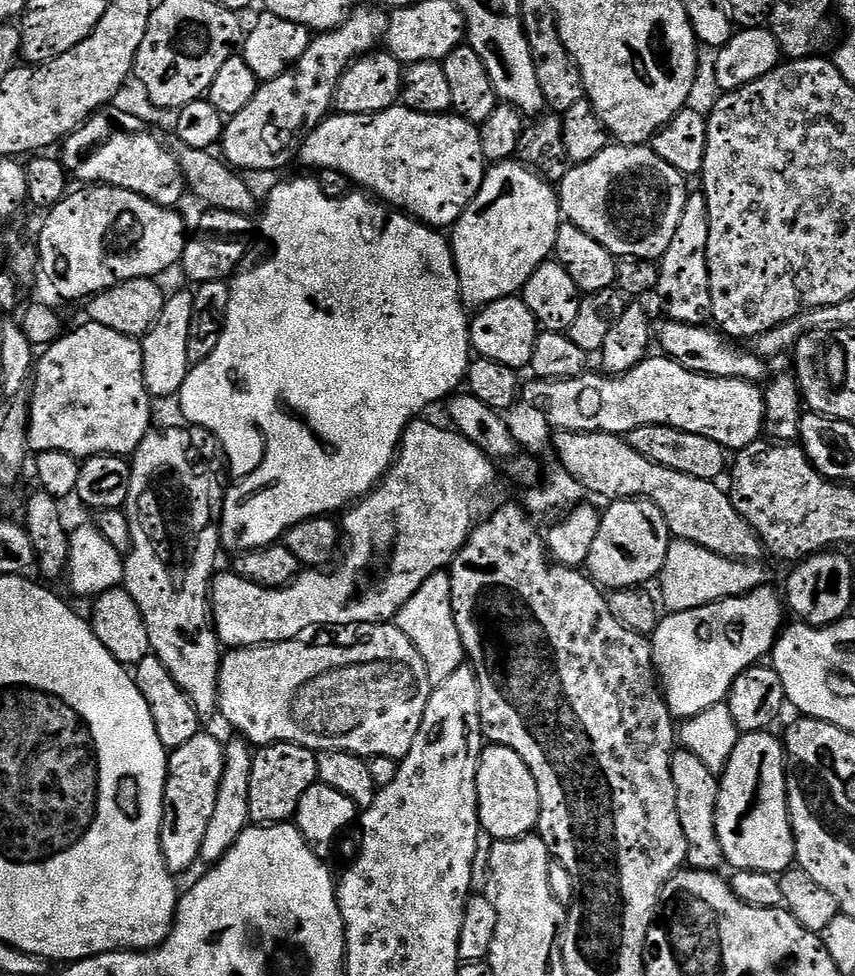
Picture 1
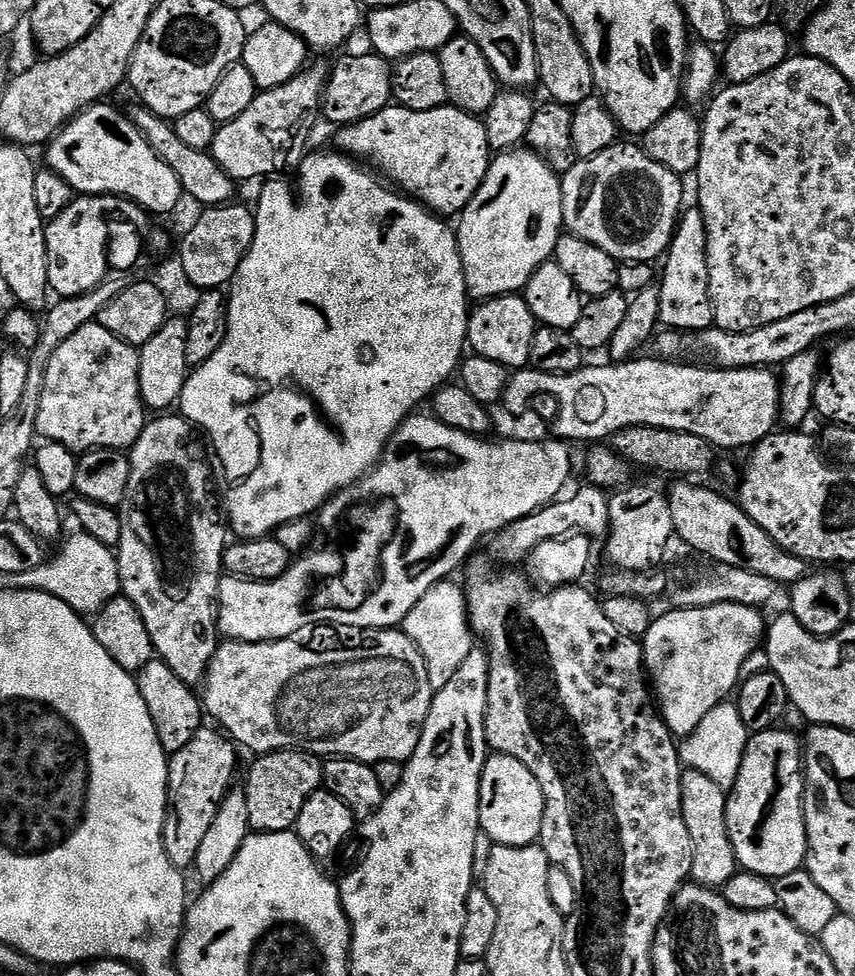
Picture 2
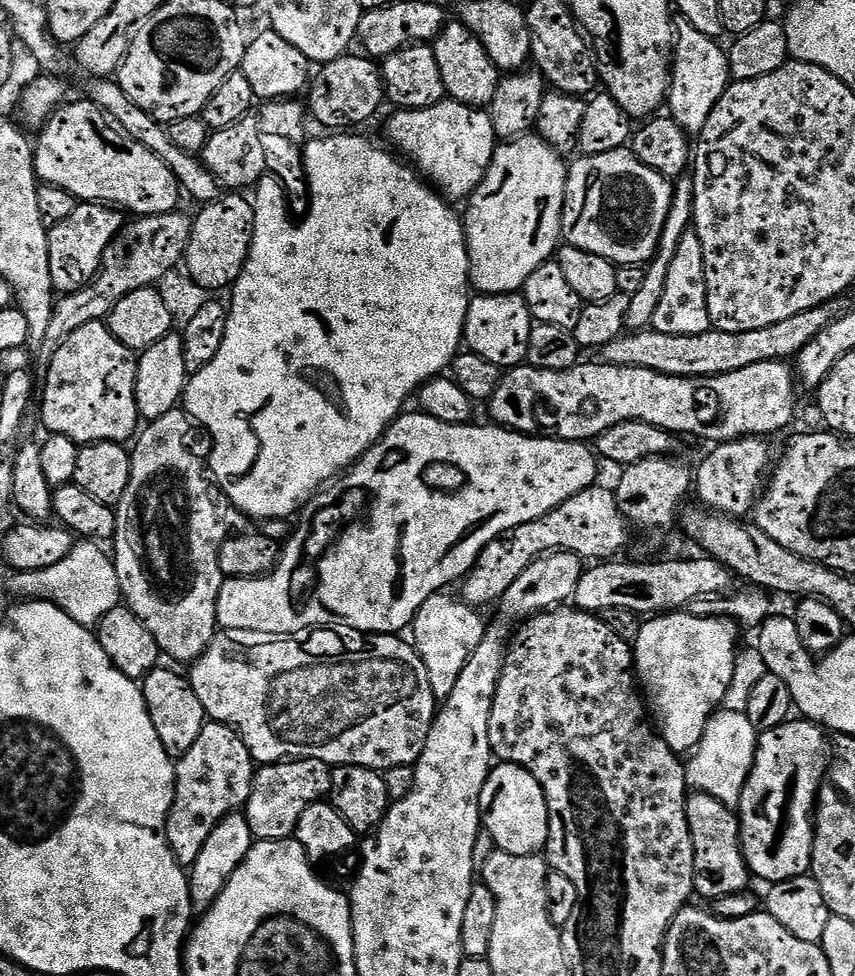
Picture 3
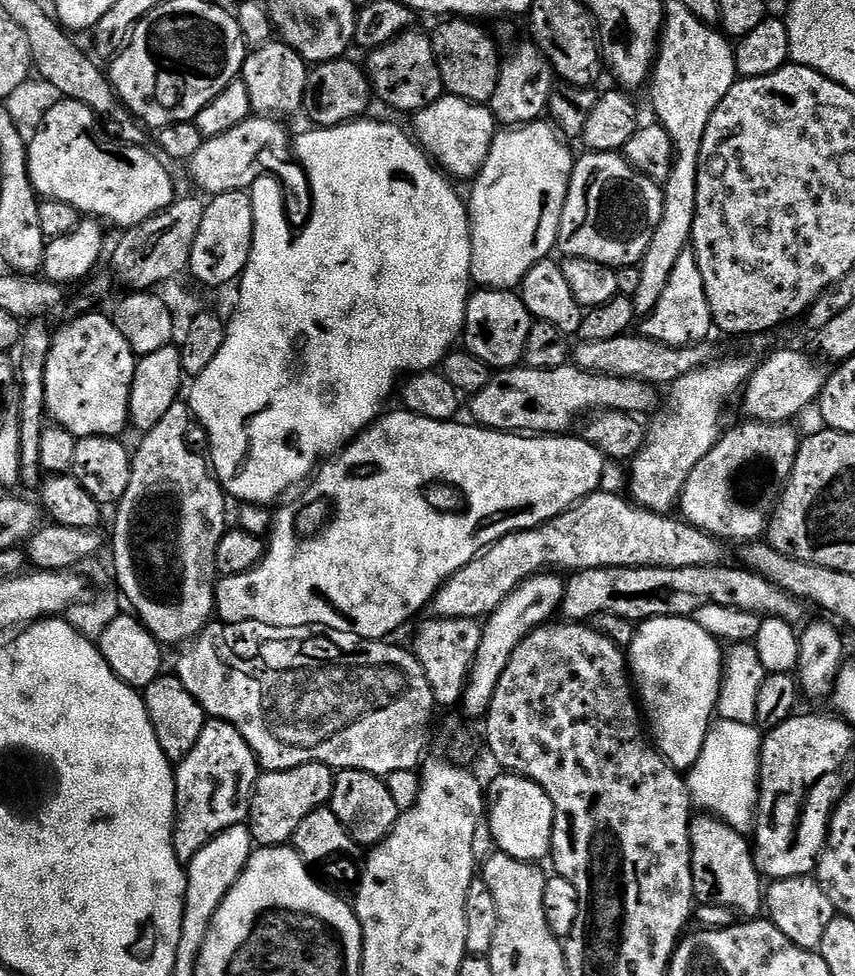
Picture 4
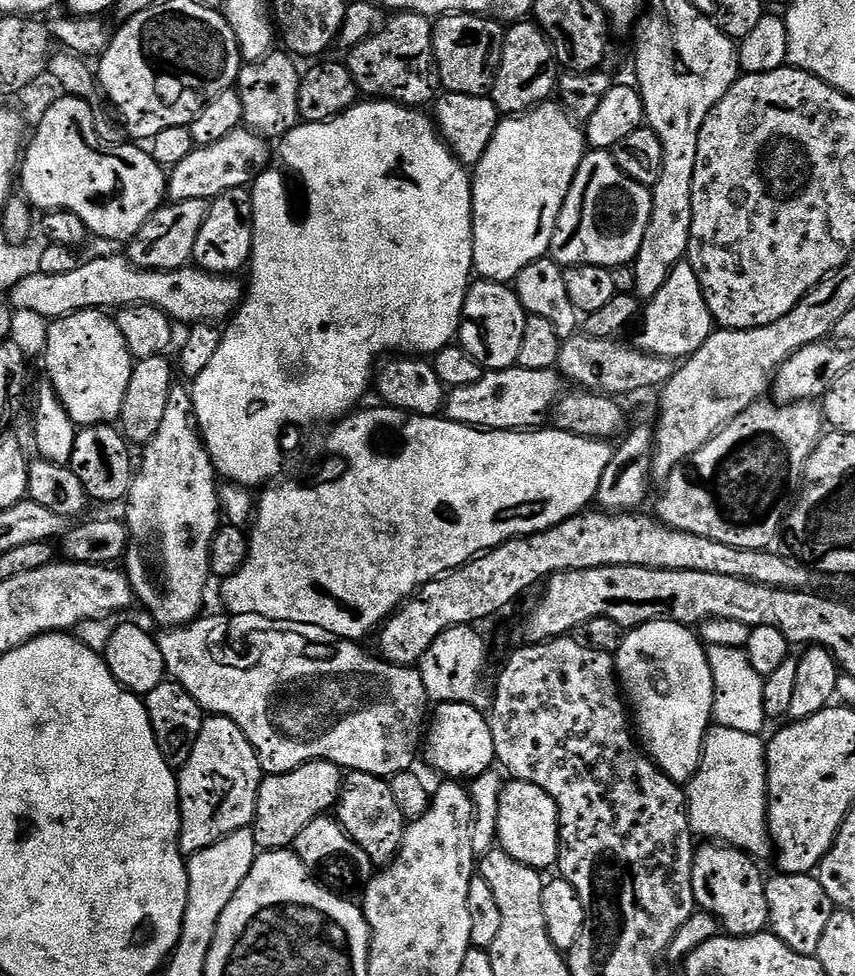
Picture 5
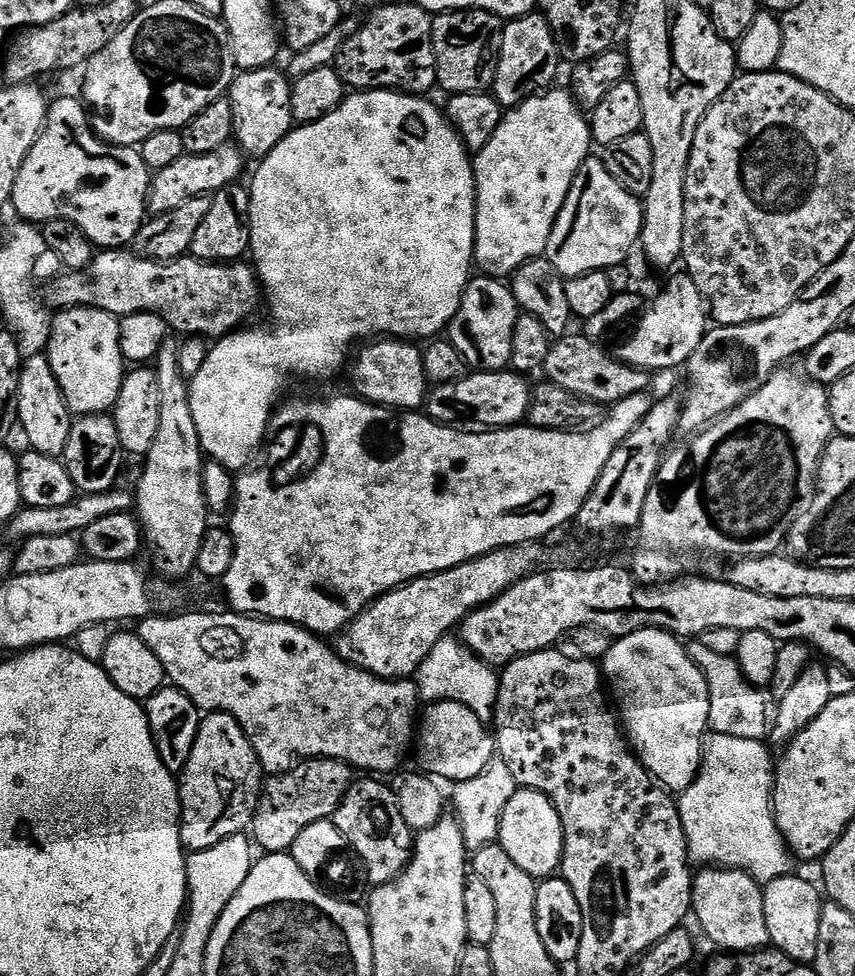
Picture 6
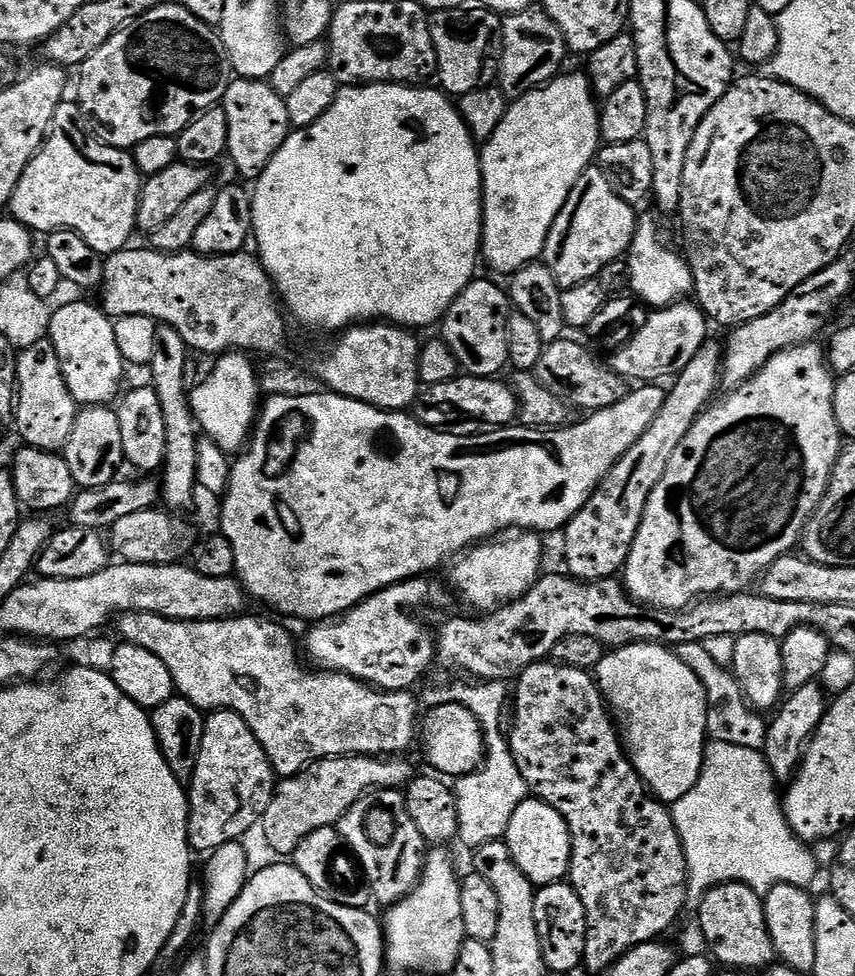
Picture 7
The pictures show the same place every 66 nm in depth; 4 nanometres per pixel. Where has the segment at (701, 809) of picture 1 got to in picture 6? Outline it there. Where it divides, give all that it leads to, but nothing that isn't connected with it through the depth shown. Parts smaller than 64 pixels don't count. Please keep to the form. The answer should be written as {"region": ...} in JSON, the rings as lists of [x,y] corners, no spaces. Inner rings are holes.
{"region":[[[708,866],[695,873],[692,882],[692,911],[710,943],[724,954],[759,952],[769,947],[766,913],[762,910],[764,890],[760,881],[741,868]]]}

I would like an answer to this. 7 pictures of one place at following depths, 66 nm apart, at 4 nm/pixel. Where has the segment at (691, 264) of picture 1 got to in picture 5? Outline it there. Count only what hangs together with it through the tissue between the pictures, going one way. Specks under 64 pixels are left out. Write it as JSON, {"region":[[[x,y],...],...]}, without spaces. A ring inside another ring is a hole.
{"region":[[[681,262],[678,266],[674,266],[674,270],[670,270],[670,278],[666,278],[666,286],[662,286],[662,290],[658,290],[658,294],[654,294],[654,298],[647,301],[642,312],[643,320],[644,325],[640,328],[640,337],[634,340],[634,344],[644,352],[661,356],[673,362],[680,362],[692,356],[704,345],[706,338],[710,338],[713,334],[714,321],[706,306],[704,288],[698,282],[698,274],[694,274],[694,266]]]}

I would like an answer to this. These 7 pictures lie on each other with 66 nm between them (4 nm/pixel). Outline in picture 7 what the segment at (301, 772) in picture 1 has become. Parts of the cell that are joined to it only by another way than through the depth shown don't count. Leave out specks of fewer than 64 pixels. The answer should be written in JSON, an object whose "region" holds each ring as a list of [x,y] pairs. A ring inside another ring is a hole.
{"region":[[[399,755],[381,758],[378,756],[329,756],[326,760],[313,760],[307,768],[297,776],[285,776],[277,783],[276,792],[272,800],[266,806],[262,817],[262,829],[264,828],[264,840],[277,852],[277,857],[288,858],[294,850],[298,850],[298,842],[302,838],[310,838],[314,830],[331,828],[339,825],[340,820],[358,802],[358,798],[367,796],[373,790],[400,790],[403,789],[414,777],[414,770],[408,758]]]}

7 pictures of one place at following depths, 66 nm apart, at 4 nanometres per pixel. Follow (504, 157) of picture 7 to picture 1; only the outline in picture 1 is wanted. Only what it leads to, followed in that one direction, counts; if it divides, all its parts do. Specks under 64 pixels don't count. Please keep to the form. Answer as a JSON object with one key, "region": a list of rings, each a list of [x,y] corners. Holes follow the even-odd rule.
{"region":[[[519,162],[493,163],[484,173],[484,181],[478,194],[450,229],[460,298],[465,305],[469,309],[479,310],[490,302],[498,302],[523,290],[530,274],[534,274],[534,270],[538,270],[538,266],[553,255],[561,223],[562,213],[557,189],[543,176]]]}

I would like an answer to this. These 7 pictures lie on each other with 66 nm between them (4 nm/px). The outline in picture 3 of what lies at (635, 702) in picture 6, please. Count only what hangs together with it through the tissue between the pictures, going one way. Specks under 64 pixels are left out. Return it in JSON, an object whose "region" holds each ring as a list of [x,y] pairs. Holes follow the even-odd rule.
{"region":[[[677,610],[645,619],[634,642],[634,668],[638,673],[643,695],[647,697],[647,707],[654,713],[660,737],[677,754],[688,754],[695,750],[708,724],[708,717],[723,705],[726,686],[730,686],[730,678],[734,674],[738,651],[738,624],[735,619],[725,618],[723,615],[691,616],[690,613],[688,610]]]}

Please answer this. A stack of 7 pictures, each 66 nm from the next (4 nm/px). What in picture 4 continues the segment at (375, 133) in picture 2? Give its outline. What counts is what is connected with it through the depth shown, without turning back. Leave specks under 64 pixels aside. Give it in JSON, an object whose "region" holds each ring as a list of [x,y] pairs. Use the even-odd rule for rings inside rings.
{"region":[[[445,94],[438,98],[438,102],[415,113],[411,120],[416,127],[414,136],[420,147],[449,177],[457,181],[475,181],[490,154],[490,146],[498,131],[496,119],[489,105],[475,104],[466,98]]]}

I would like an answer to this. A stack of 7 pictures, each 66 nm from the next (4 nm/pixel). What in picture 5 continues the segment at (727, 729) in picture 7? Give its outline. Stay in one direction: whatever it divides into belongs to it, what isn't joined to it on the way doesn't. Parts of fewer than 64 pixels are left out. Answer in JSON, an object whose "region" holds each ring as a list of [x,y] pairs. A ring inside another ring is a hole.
{"region":[[[710,644],[707,645],[706,651],[710,662],[710,674],[714,674],[713,721],[726,732],[760,736],[763,733],[764,724],[769,723],[766,706],[762,706],[765,677],[758,674],[758,670],[754,670],[744,648]]]}

